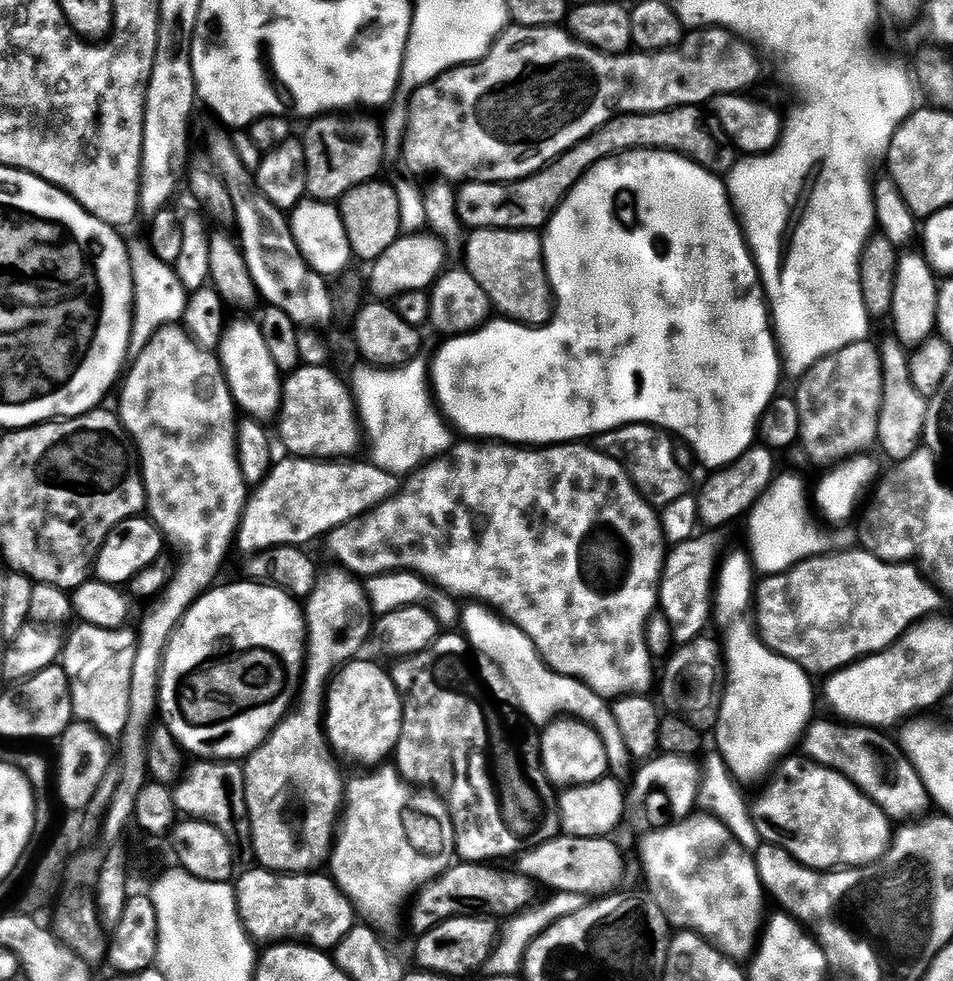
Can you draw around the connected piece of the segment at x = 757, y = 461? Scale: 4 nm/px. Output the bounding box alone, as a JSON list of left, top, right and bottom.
[698,446,778,528]

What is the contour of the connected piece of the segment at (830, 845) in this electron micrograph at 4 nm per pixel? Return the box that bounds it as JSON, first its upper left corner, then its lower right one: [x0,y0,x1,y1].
[751,758,894,870]

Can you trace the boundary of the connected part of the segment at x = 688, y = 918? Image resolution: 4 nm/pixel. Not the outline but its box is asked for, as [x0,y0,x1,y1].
[640,816,766,961]

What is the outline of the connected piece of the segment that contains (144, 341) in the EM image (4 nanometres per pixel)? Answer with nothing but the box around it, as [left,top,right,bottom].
[128,248,189,360]

